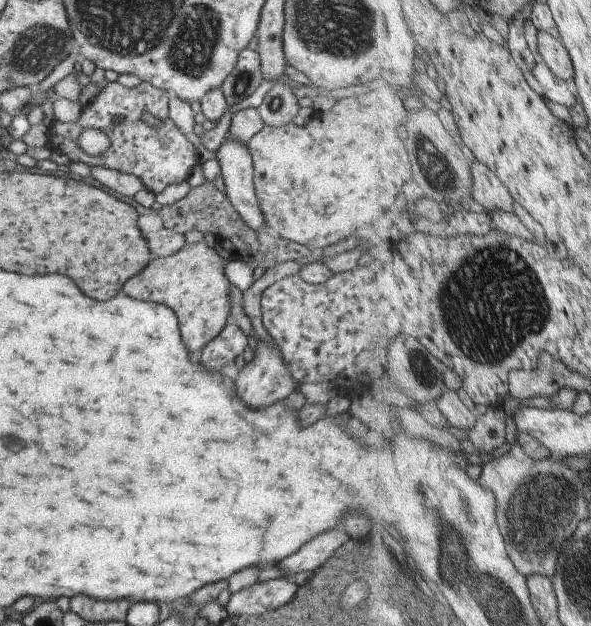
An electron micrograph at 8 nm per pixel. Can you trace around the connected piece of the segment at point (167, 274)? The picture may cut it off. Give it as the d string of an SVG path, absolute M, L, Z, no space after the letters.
M204 241L185 244L173 255L151 259L131 281L123 285L123 293L133 299L168 306L176 315L181 341L187 353L195 357L230 320L226 295L230 283L222 275L223 261L227 260L221 259L214 248L207 247Z

